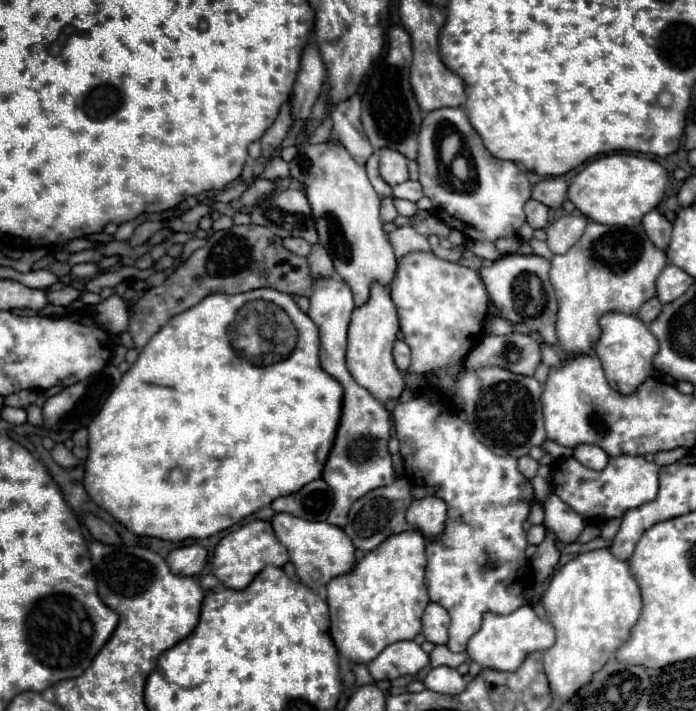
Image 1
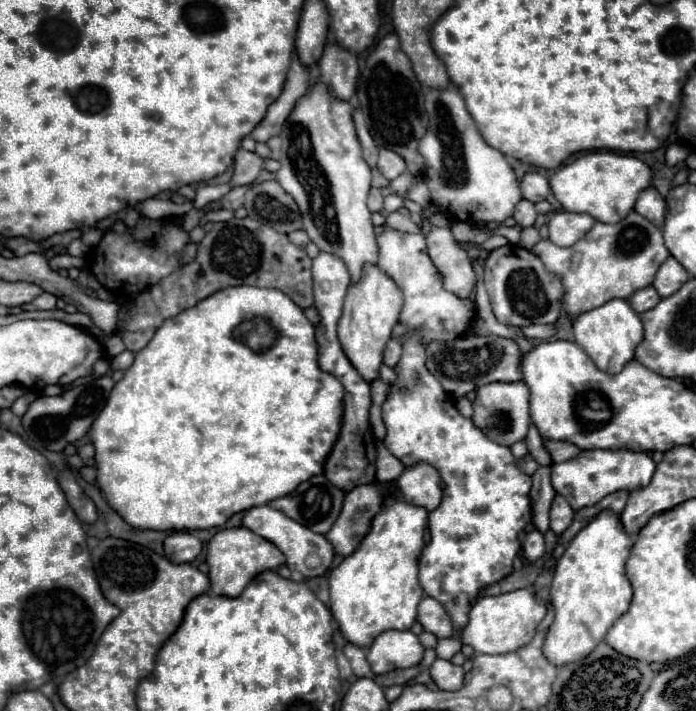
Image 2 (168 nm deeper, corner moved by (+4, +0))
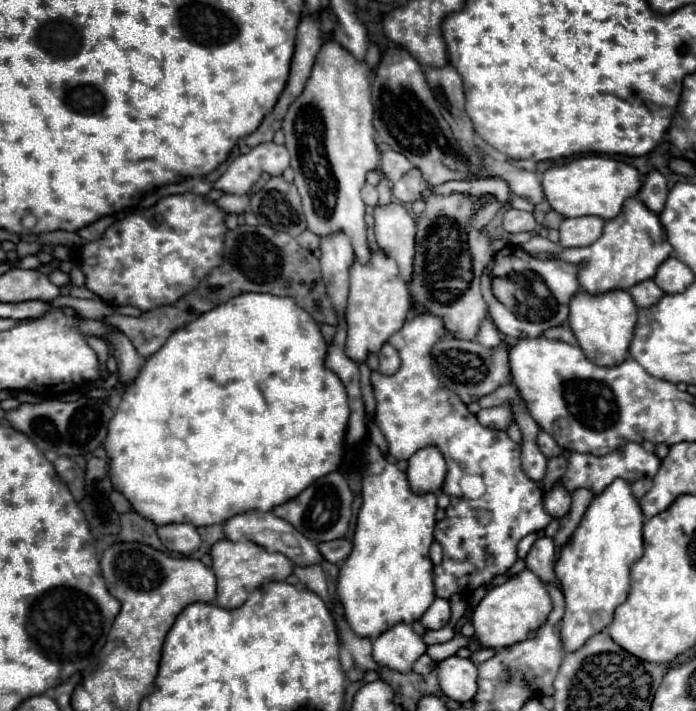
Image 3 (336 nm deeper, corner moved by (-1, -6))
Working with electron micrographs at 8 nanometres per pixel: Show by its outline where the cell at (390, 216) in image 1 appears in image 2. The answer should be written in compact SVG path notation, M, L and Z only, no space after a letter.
M371 188L367 206L369 206L371 212L383 212L383 194L381 194L379 188Z

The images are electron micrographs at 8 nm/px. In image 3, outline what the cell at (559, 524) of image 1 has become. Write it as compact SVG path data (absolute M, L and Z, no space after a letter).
M558 482L554 488L550 488L550 492L544 492L544 508L552 518L562 518L570 510L570 498L570 492L566 492L562 482Z

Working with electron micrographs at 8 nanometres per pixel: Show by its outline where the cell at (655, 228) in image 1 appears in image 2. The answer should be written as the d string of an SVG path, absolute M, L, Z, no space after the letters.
M649 186L647 190L641 192L641 196L635 204L635 210L637 210L637 214L649 218L649 222L653 222L657 228L661 228L665 222L665 200L653 186Z

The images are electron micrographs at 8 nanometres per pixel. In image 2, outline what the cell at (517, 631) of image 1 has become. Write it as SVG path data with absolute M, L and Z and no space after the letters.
M529 588L507 592L501 596L479 598L471 608L469 624L463 630L461 642L469 644L477 654L509 654L525 646L537 634L539 622L545 618L547 608L535 600L535 594Z

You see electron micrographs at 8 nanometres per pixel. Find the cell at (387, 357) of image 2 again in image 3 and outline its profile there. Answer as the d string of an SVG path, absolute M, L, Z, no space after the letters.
M384 344L378 350L378 362L380 362L378 372L384 376L392 376L400 368L400 356L398 356L396 348L392 348L390 344Z

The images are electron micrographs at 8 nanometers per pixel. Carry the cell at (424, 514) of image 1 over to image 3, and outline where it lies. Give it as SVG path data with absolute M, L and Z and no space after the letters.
M424 446L410 456L406 472L414 492L438 492L446 478L446 462L438 446Z

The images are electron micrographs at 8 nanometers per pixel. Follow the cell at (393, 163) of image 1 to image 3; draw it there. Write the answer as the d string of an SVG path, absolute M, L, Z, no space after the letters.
M384 150L382 152L382 172L388 180L396 182L408 170L412 170L412 164L410 164L410 160L406 160L406 156L402 156L400 152L394 152L394 150Z

